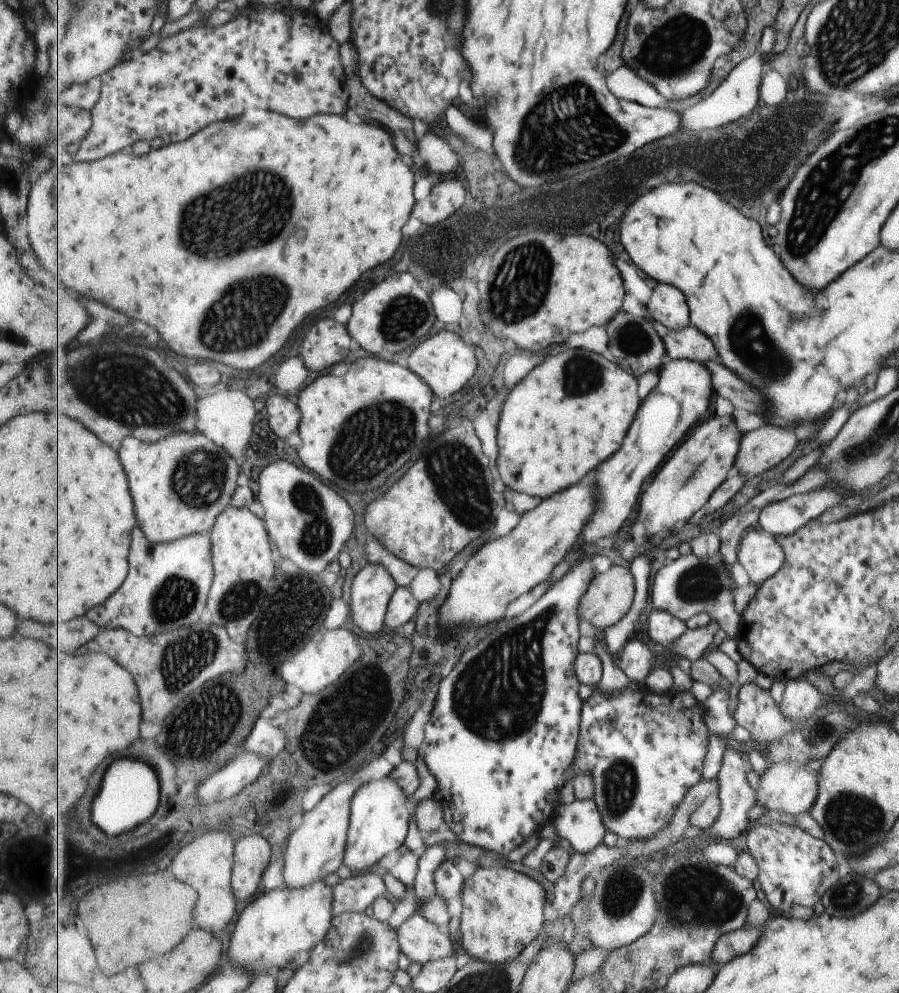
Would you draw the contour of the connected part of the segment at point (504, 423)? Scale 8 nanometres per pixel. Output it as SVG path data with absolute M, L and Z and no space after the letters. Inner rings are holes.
M565 350L559 356L551 356L547 362L543 362L541 366L537 366L525 380L522 380L519 386L516 385L511 390L507 402L505 402L503 416L501 416L501 426L499 426L498 432L498 460L496 462L496 469L499 470L502 482L508 488L518 492L527 492L531 496L539 496L543 500L564 491L565 488L569 488L573 484L577 484L587 472L591 472L593 468L597 468L601 462L605 462L607 458L611 458L621 448L621 444L623 444L623 440L625 440L627 432L629 432L630 426L633 425L633 420L637 416L637 410L642 408L643 400L637 390L639 390L637 378L626 372L615 357L608 359L606 356L590 350Z

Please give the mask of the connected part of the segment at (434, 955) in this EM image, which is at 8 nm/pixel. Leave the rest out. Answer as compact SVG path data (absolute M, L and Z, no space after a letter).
M415 912L398 930L404 954L420 965L450 957L453 939L446 929Z

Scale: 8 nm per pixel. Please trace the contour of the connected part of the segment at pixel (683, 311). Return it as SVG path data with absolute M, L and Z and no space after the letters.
M658 283L647 305L652 317L667 328L678 331L692 324L690 303L676 286Z

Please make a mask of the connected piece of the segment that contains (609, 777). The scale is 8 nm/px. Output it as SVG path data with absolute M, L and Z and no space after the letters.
M637 681L625 687L624 690L616 691L613 694L607 694L598 688L593 687L592 695L583 701L582 706L582 728L580 730L579 744L572 764L573 779L585 773L592 773L594 780L595 794L594 799L601 811L605 826L607 830L618 834L623 838L651 838L657 830L661 830L667 826L683 799L687 796L689 789L699 784L703 780L703 764L705 764L705 756L707 756L707 748L709 748L709 728L706 725L705 707L704 704L694 695L692 689L686 691L679 691L676 688L671 689L668 693L656 693L645 684L638 683Z

